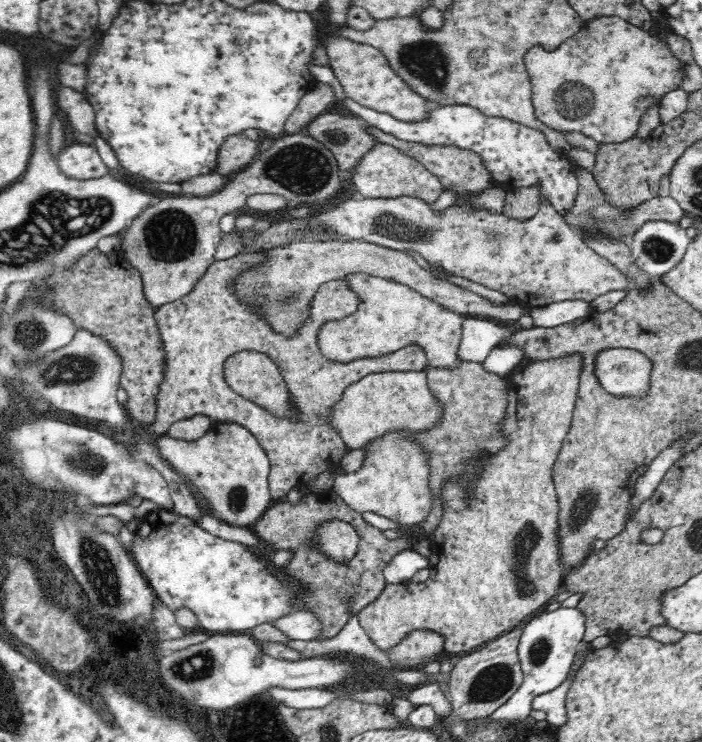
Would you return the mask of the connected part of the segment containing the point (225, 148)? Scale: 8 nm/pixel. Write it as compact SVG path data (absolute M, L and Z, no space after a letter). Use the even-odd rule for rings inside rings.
M244 134L227 136L220 150L218 173L227 177L244 170L258 157L259 142L248 140Z

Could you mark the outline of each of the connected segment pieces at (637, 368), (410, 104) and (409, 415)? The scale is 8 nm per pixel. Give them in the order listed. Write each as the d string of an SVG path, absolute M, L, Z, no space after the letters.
M606 350L598 356L596 375L614 399L642 402L651 396L652 363L634 350Z
M332 40L327 49L329 63L343 87L344 94L370 110L391 114L400 120L419 119L430 108L430 104L408 90L389 69L385 58L378 51L364 44L349 40Z
M429 368L368 374L362 381L348 388L334 412L334 425L342 431L342 437L350 448L368 445L384 434L419 431L436 420L439 408L430 397L427 384Z

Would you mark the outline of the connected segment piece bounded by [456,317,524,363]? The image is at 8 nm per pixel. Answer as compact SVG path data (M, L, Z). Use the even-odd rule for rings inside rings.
M464 317L462 331L462 340L456 349L457 360L484 363L493 348L510 342L524 328L517 324L497 325L482 319Z

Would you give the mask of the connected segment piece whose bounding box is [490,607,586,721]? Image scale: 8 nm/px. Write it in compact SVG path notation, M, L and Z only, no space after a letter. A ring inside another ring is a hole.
M560 608L556 612L540 612L522 627L518 646L519 661L524 674L520 692L496 714L490 717L502 721L516 721L530 716L530 703L534 697L554 692L569 678L572 665L580 654L580 644L586 634L586 616L576 608Z

